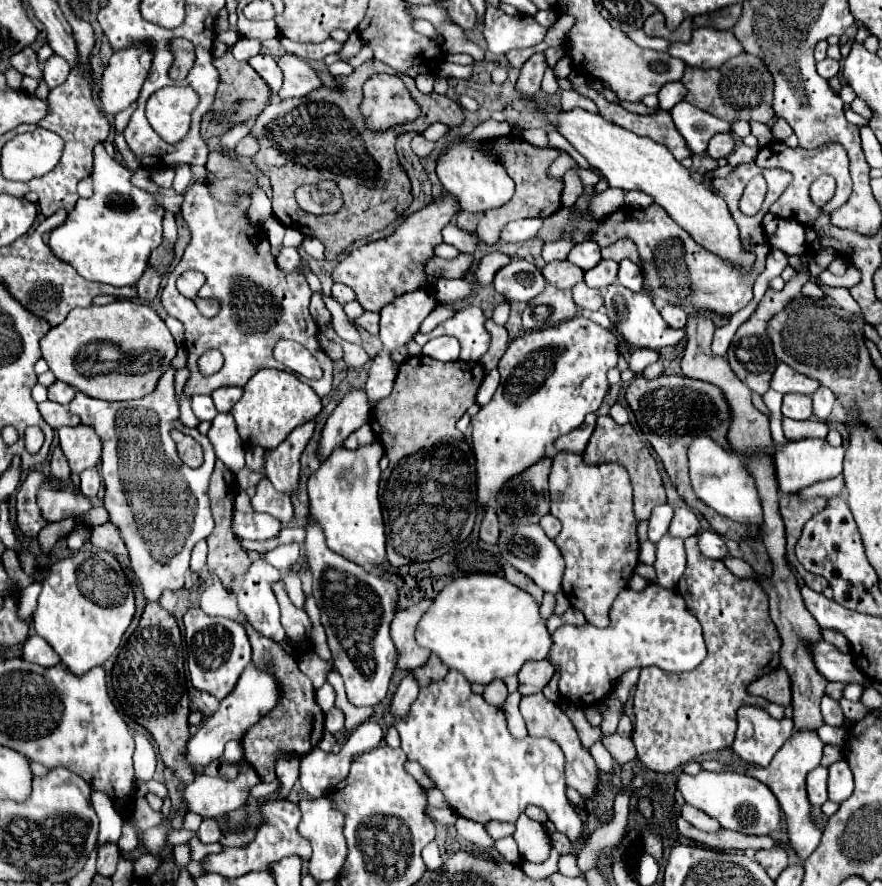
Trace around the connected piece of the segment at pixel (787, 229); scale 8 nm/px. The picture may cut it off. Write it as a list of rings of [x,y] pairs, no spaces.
[[[779,219],[777,231],[769,237],[773,249],[785,251],[787,255],[801,255],[805,251],[805,227],[797,225],[797,221]]]

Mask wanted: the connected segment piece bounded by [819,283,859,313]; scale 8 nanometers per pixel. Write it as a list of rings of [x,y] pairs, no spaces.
[[[819,283],[819,287],[825,291],[825,295],[831,295],[845,311],[851,311],[851,313],[859,313],[859,305],[853,301],[853,297],[851,297],[851,293],[849,293],[849,289],[831,289],[831,287],[827,287],[827,285],[823,285],[823,283]]]

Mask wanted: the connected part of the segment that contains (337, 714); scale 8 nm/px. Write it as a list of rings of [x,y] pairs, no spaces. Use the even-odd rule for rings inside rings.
[[[333,707],[331,711],[327,711],[325,713],[325,729],[329,733],[337,733],[337,731],[341,731],[343,729],[343,721],[345,721],[345,715],[343,715],[343,711],[339,709],[339,707]]]

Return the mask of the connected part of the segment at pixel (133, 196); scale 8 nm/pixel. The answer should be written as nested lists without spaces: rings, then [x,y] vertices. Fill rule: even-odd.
[[[97,143],[93,150],[93,197],[79,199],[65,223],[53,229],[49,247],[57,257],[69,261],[77,273],[89,281],[109,283],[115,287],[135,285],[147,267],[151,249],[161,243],[163,207],[149,193],[131,185],[131,171],[115,163]]]

